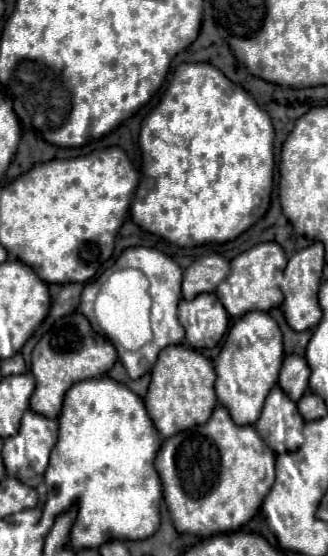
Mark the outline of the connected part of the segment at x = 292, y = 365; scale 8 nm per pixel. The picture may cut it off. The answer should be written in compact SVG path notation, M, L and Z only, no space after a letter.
M287 355L279 373L279 387L291 397L291 401L299 401L307 393L309 383L309 369L303 357L299 355Z

